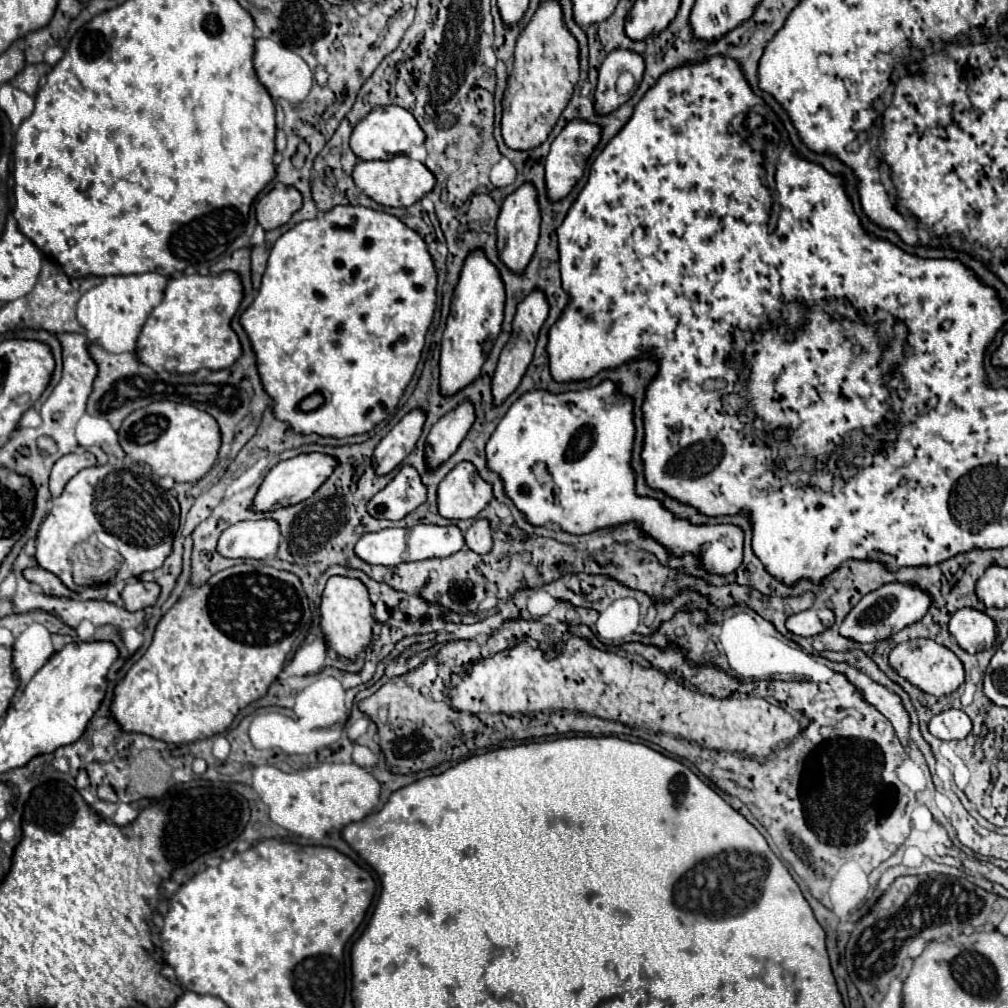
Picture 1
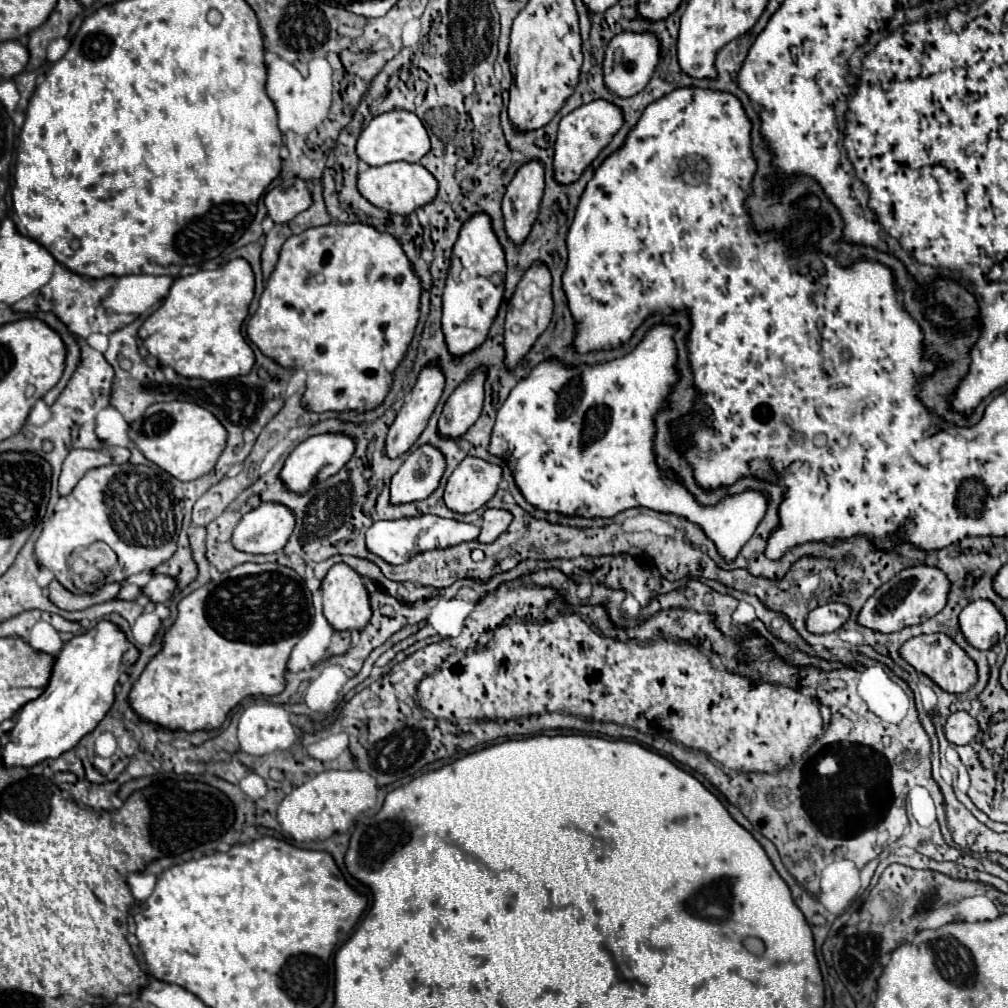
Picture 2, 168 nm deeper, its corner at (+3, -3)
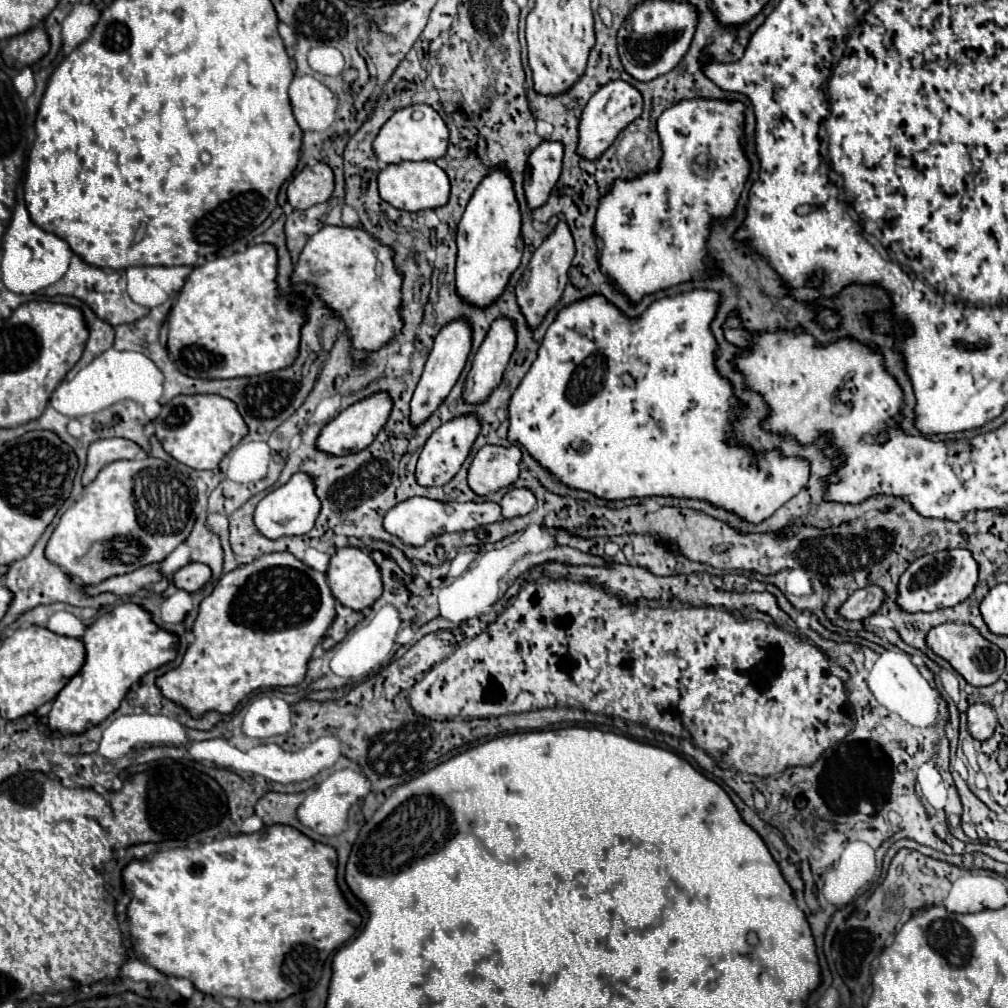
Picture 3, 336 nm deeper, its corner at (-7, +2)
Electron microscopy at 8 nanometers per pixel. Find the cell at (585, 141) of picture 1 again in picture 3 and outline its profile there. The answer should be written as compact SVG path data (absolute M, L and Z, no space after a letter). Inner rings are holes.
M616 79L616 81L608 81L604 87L600 87L592 99L588 101L588 105L582 111L582 119L580 119L580 143L578 143L578 153L586 159L596 159L600 157L616 139L616 135L628 127L638 115L642 113L642 95L636 87L632 87L630 83Z

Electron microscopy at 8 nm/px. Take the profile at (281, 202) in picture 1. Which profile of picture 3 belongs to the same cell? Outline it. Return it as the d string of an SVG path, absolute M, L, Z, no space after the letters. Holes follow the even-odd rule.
M326 163L304 167L288 185L288 201L294 209L308 209L330 199L334 191L334 173Z

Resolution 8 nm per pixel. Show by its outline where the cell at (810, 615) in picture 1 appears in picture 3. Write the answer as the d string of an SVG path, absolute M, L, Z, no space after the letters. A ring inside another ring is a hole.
M868 585L846 599L846 603L840 607L840 615L846 619L866 619L882 607L884 599L886 591L882 587Z

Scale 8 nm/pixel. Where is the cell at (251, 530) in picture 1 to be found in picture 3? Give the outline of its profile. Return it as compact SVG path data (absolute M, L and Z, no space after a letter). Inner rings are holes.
M296 473L290 481L274 491L270 491L256 507L254 523L258 531L268 539L278 539L284 535L304 535L314 527L314 521L320 513L320 499L316 495L316 483L308 473Z

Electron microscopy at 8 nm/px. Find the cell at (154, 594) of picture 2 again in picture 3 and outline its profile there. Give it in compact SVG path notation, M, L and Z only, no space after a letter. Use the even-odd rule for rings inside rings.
M190 563L174 575L174 585L184 591L198 591L212 579L212 569L204 563Z

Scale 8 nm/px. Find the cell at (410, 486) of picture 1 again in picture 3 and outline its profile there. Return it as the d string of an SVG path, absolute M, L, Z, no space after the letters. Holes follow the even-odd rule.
M458 415L446 423L442 423L426 441L420 459L418 459L418 467L416 467L416 479L420 485L424 487L432 487L432 485L446 485L462 467L462 463L466 461L476 437L480 433L480 419L478 415Z

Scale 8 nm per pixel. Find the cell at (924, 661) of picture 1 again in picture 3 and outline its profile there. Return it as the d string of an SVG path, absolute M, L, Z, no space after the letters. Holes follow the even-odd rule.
M942 623L934 629L930 629L928 633L928 645L930 649L944 657L970 685L974 687L984 687L984 685L992 685L1000 679L1000 675L1004 673L1004 667L1006 667L1006 657L1004 657L1004 651L986 641L972 625L960 625L960 623Z

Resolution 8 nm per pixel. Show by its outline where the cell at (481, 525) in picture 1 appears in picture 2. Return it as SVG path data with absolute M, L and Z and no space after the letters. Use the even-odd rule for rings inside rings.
M486 510L484 516L482 516L482 528L480 528L480 534L478 534L478 542L480 544L492 544L506 528L508 524L512 522L512 514L506 512L506 510Z

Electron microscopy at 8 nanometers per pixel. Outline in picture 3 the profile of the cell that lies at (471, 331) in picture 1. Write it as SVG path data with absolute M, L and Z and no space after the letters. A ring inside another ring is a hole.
M494 167L476 187L466 211L458 223L458 263L456 263L456 287L458 295L478 307L494 303L510 275L518 269L524 241L520 235L522 215L512 187L512 177L504 167Z

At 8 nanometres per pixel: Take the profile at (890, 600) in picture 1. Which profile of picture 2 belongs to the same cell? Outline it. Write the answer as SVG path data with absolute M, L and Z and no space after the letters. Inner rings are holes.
M924 564L906 568L906 570L898 572L892 580L882 584L866 600L856 622L864 628L870 628L870 630L882 632L882 634L890 634L890 632L898 632L906 626L922 624L924 620L936 616L946 606L948 590L950 590L950 582L942 570L932 568L932 566L924 566Z

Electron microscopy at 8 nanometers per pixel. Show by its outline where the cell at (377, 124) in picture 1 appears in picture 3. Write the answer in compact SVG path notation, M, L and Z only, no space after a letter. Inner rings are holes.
M410 105L396 111L384 123L374 141L376 157L384 165L400 161L436 161L438 157L446 155L446 149L448 149L448 127L444 119L430 105ZM416 111L422 111L422 119L414 119Z

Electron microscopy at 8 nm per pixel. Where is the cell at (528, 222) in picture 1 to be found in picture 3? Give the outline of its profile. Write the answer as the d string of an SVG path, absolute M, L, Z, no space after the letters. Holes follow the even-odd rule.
M542 141L530 155L528 175L524 183L530 209L536 209L548 201L552 187L562 171L564 145L560 141Z

